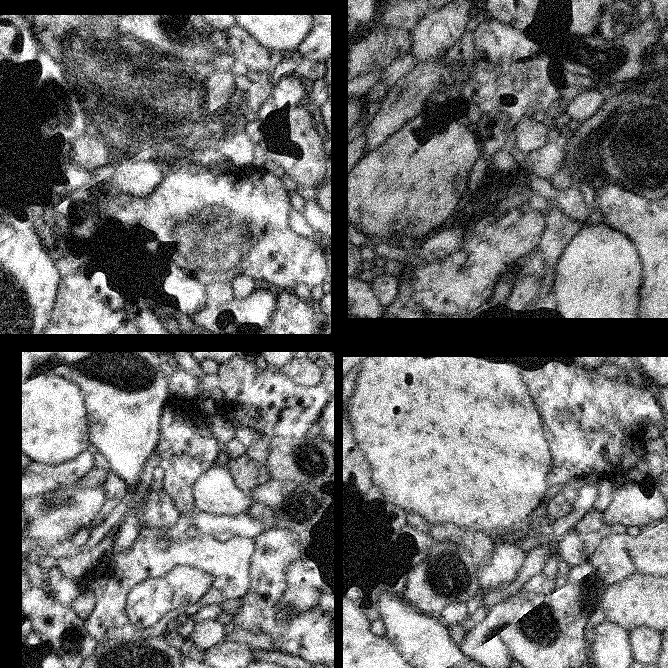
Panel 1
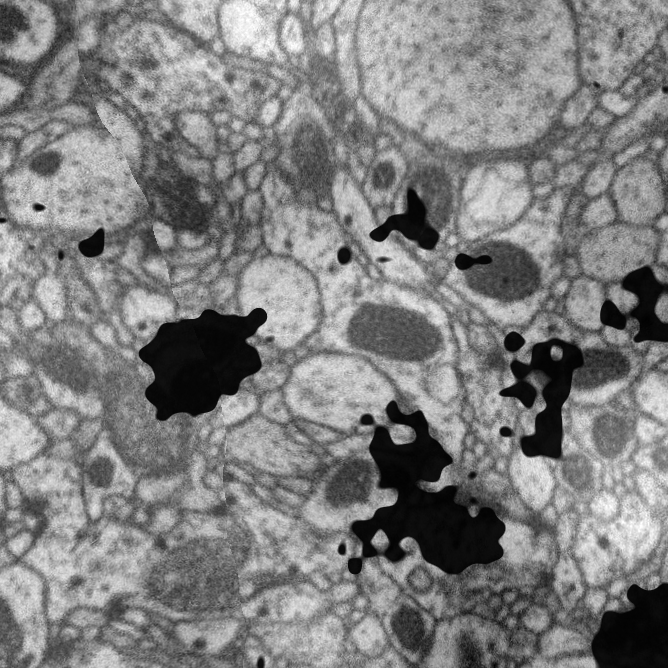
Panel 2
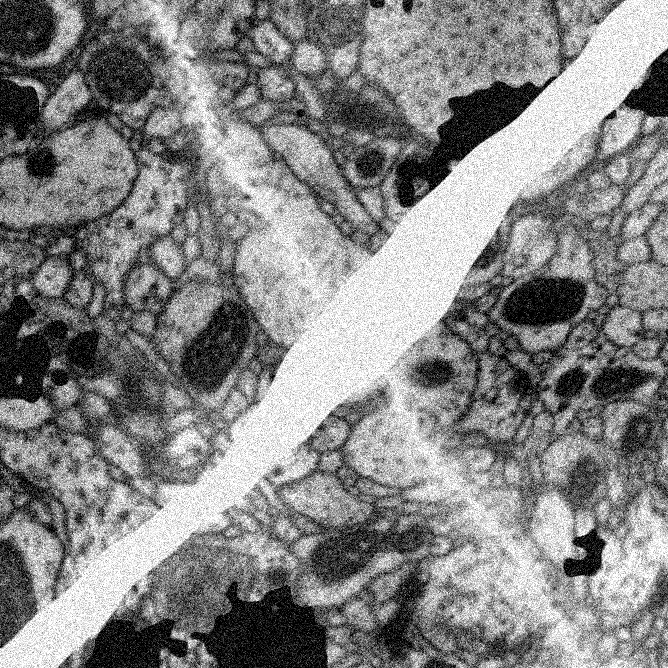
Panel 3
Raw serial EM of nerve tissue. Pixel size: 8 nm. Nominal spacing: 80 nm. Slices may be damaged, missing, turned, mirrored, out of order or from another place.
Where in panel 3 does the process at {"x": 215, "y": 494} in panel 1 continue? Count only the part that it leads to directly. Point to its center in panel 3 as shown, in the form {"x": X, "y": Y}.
{"x": 552, "y": 522}

